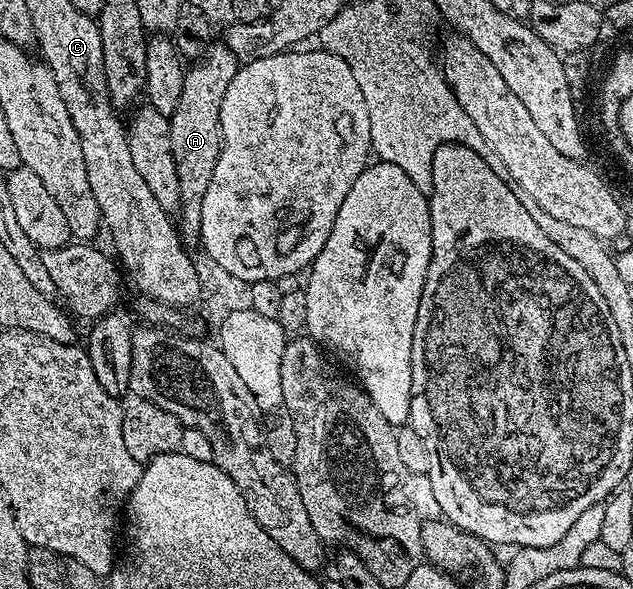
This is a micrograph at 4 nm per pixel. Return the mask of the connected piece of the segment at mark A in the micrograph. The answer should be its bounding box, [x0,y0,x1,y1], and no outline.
[169,40,239,244]

